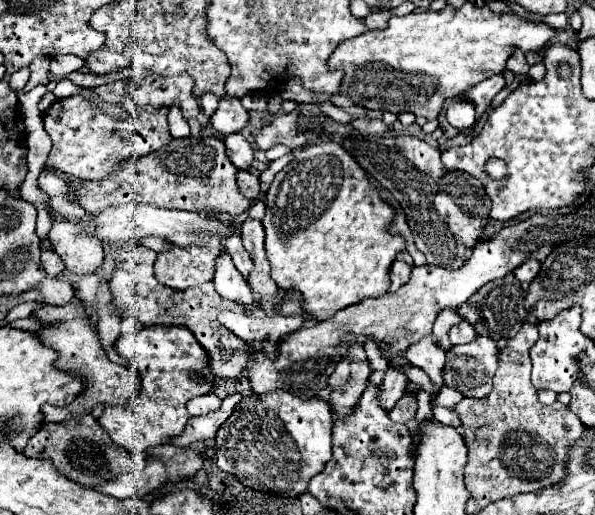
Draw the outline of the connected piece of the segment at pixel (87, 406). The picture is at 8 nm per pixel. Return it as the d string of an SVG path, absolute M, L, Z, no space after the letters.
M75 294L73 300L65 306L53 306L53 304L43 304L43 308L35 310L31 316L35 316L41 324L41 330L35 332L35 336L39 338L41 344L45 344L47 348L57 352L57 360L55 366L61 372L67 372L71 376L81 378L81 382L85 384L85 390L69 404L69 406L51 406L45 404L43 406L43 414L45 414L45 422L61 422L67 420L69 416L81 416L91 412L91 408L99 402L103 404L123 404L125 400L129 400L141 386L141 380L135 372L131 372L129 368L115 364L107 358L107 352L101 346L99 334L95 324L87 318L87 308L81 302L81 298Z

